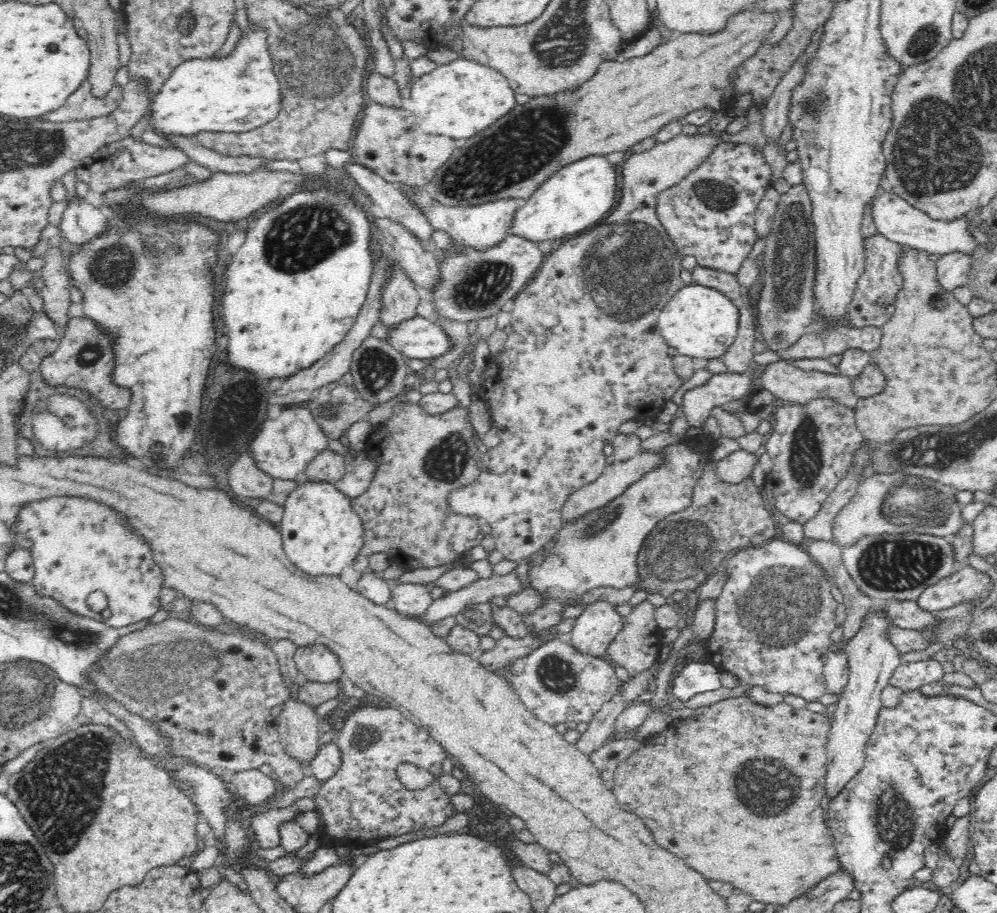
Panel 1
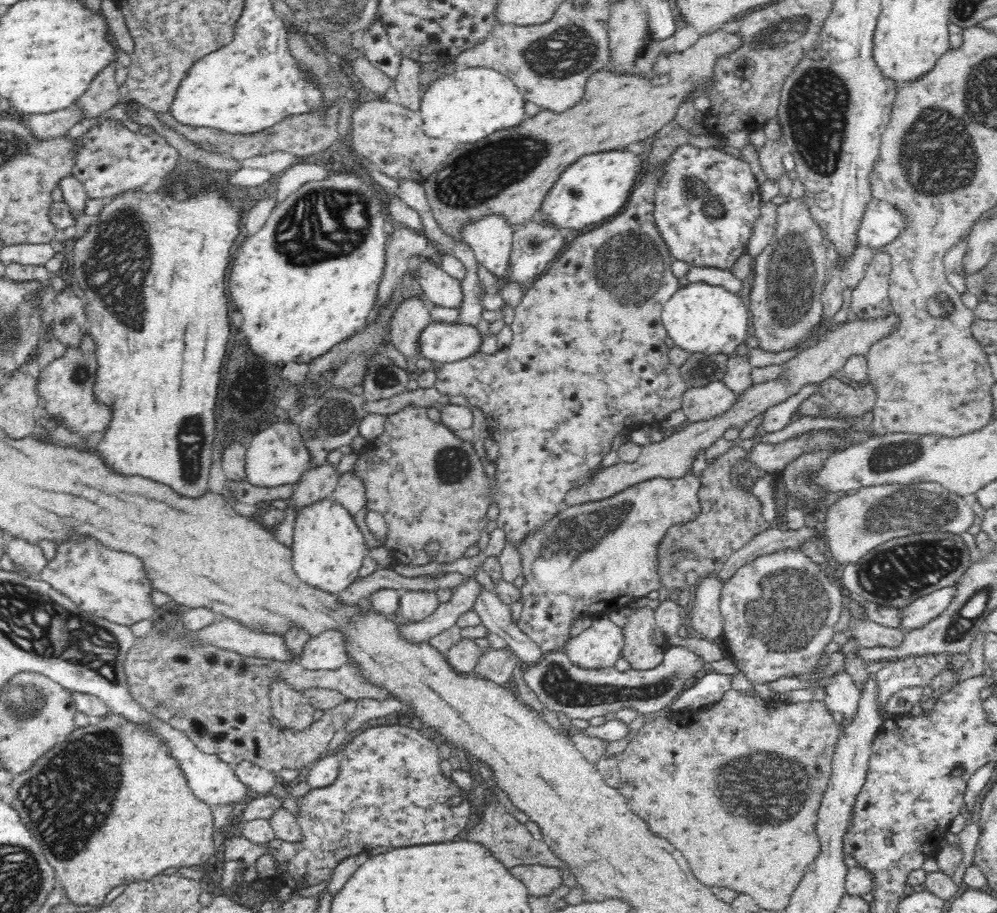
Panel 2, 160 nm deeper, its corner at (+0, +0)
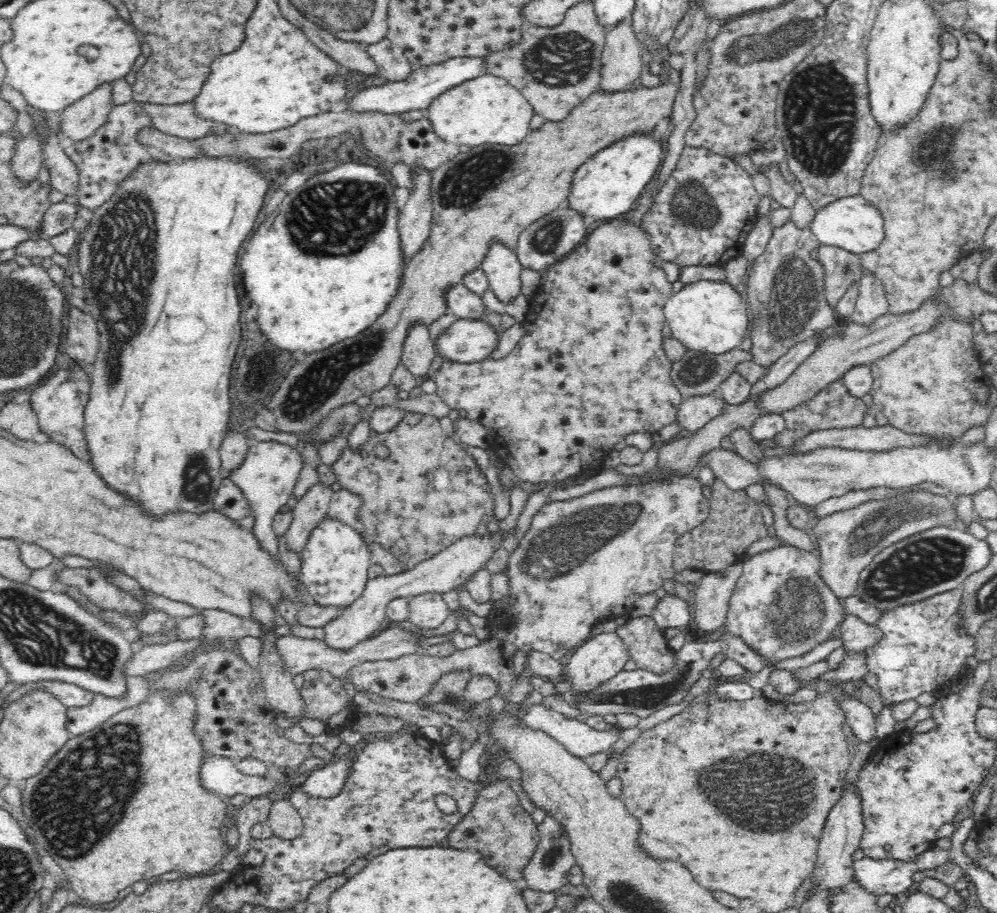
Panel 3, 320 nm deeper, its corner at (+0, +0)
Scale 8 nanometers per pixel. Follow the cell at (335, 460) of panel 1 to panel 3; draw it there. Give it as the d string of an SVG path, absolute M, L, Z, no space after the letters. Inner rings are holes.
M318 481L298 499L296 506L292 508L292 522L285 533L291 550L302 552L310 532L322 517L327 516L332 495L332 488Z

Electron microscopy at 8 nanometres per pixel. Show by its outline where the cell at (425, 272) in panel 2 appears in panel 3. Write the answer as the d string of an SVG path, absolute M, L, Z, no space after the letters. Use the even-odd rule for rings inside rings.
M462 282L452 283L444 292L443 299L449 312L454 312L458 319L478 319L483 309L481 298Z

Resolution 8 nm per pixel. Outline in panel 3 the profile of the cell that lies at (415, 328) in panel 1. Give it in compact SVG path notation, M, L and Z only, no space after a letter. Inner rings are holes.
M457 319L450 328L438 333L433 338L433 347L435 354L441 356L444 360L450 360L458 363L473 363L484 360L494 350L496 341L499 339L494 327L487 321L479 319Z

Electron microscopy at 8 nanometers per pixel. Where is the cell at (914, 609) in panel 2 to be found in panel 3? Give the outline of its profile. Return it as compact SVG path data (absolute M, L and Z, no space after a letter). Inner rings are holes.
M960 588L942 592L915 604L906 604L884 611L882 618L878 620L876 625L880 627L883 636L876 646L864 650L869 672L878 677L877 691L883 704L875 716L875 736L877 738L883 740L890 732L894 732L892 706L903 700L915 699L924 692L938 693L940 690L946 690L964 677L966 658L975 652L975 639L972 636L959 634L955 628L957 622L960 621L955 616L955 610L960 606L960 598L962 598Z

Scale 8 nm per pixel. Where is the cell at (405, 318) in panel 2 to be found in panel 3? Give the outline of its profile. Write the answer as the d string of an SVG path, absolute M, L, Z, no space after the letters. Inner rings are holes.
M412 321L402 343L400 361L416 378L422 380L429 377L429 368L435 356L429 326L420 321Z

